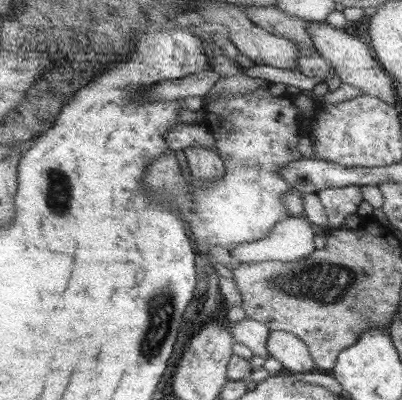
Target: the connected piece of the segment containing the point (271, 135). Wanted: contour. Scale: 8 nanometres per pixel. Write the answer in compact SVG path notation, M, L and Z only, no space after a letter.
M260 87L251 93L218 97L204 103L206 123L225 163L225 172L220 180L203 182L192 175L194 193L190 195L188 179L174 150L164 152L161 158L148 166L146 185L158 199L166 199L172 211L188 223L192 235L203 249L214 245L231 249L264 239L276 223L291 217L284 208L282 196L294 191L279 169L301 158L298 149L300 127L296 121L296 109L290 101L292 91L272 97L268 90L269 87Z

